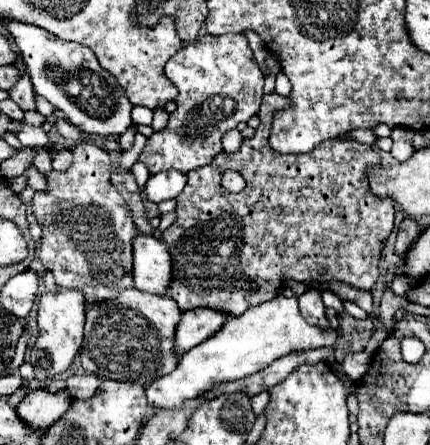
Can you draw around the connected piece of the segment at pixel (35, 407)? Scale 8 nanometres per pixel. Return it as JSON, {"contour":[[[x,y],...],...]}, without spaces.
{"contour":[[[44,388],[32,390],[24,396],[24,400],[16,406],[18,416],[30,426],[40,426],[48,428],[52,426],[72,404],[72,394],[70,390],[60,390],[60,392],[48,392]]]}

